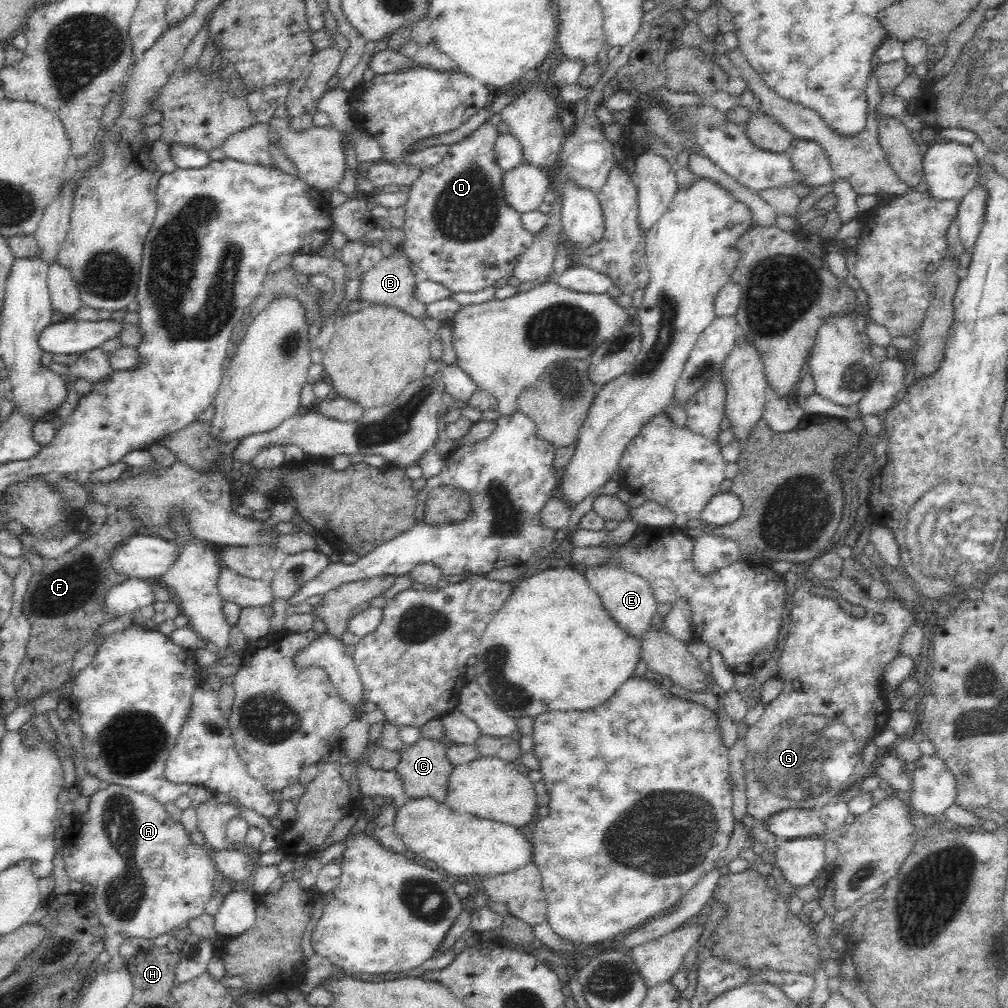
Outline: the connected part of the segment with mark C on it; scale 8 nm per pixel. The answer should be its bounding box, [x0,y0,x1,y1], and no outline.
[395,738,454,803]

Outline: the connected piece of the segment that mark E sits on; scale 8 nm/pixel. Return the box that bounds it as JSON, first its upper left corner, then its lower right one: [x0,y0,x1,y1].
[585,565,657,642]

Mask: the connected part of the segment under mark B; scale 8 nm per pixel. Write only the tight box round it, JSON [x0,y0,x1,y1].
[358,249,425,319]

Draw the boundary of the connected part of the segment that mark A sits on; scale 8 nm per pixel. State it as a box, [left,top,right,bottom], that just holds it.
[61,783,219,939]

